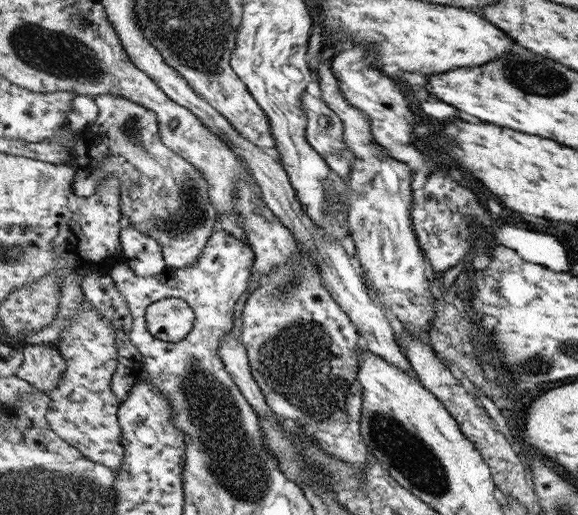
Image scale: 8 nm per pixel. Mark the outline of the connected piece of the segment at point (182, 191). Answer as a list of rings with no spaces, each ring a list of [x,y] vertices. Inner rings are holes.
[[[105,94],[97,95],[95,98],[101,108],[101,115],[99,116],[98,122],[87,132],[88,142],[91,143],[91,145],[103,147],[103,151],[108,151],[111,154],[110,157],[103,157],[103,155],[101,155],[101,159],[99,159],[99,157],[95,157],[95,164],[91,165],[91,169],[93,169],[93,167],[95,167],[95,169],[97,169],[97,167],[107,167],[107,171],[111,171],[111,173],[118,175],[122,179],[122,210],[124,215],[131,220],[131,224],[136,226],[139,231],[142,231],[159,241],[160,245],[162,245],[163,253],[169,268],[189,267],[190,265],[197,263],[205,251],[205,244],[207,243],[209,236],[213,233],[215,217],[219,214],[208,196],[208,183],[205,176],[194,163],[185,159],[185,157],[178,154],[174,149],[171,149],[171,147],[163,141],[160,119],[156,111],[119,95]]]

